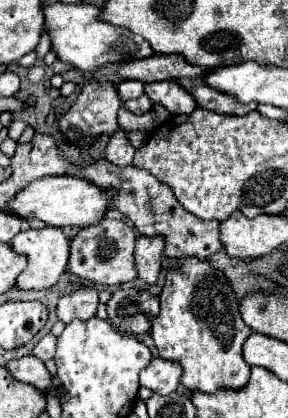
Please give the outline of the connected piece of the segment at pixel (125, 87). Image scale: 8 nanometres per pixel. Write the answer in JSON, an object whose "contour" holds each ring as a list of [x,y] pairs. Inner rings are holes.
{"contour":[[[125,79],[125,81],[117,83],[117,93],[119,93],[119,97],[123,101],[141,97],[143,95],[143,83],[141,81],[129,81],[129,79]]]}

